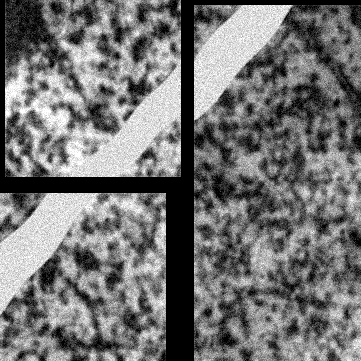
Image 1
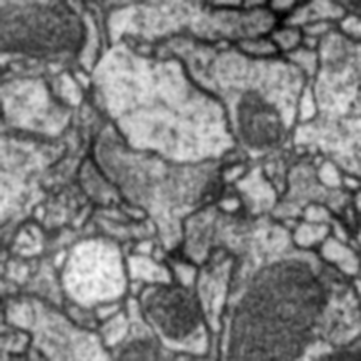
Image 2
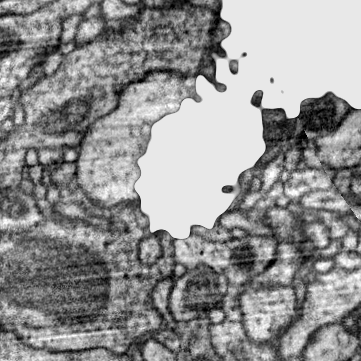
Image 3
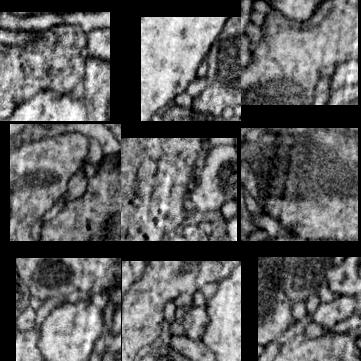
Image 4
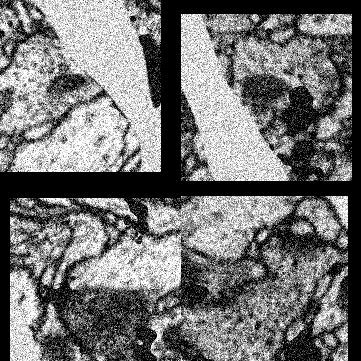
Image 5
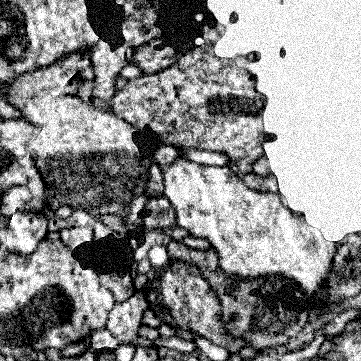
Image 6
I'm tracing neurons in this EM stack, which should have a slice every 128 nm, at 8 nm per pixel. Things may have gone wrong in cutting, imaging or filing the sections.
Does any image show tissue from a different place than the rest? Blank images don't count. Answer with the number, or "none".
1

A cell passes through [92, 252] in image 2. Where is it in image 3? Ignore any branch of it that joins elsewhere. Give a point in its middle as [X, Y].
[266, 313]

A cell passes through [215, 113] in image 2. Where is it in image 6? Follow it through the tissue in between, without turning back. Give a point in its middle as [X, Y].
[254, 237]

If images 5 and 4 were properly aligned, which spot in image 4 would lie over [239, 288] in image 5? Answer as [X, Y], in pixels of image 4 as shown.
[121, 172]

